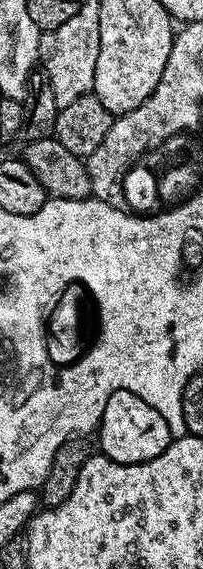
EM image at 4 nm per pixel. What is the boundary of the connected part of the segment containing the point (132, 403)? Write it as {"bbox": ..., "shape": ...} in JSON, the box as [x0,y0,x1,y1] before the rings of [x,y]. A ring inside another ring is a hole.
{"bbox":[98,390,173,464],"shape":[[[116,390],[110,396],[110,400],[106,400],[106,408],[102,412],[102,420],[98,427],[99,434],[99,453],[105,454],[118,464],[138,464],[154,460],[173,439],[172,429],[166,424],[162,412],[153,408],[145,395],[129,390]]]}

